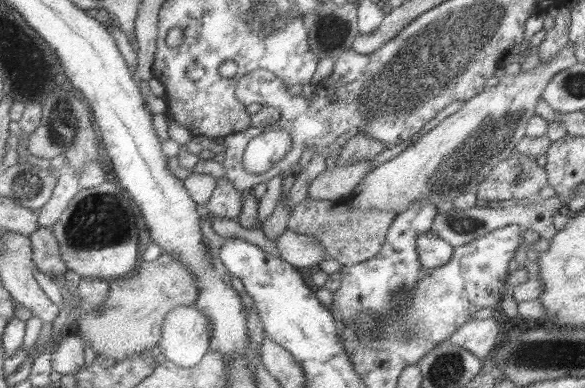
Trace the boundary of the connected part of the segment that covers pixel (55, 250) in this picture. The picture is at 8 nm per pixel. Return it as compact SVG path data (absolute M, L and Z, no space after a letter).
M39 227L30 239L33 243L33 261L37 270L53 279L55 276L66 273L66 265L60 252L59 238L54 228Z

